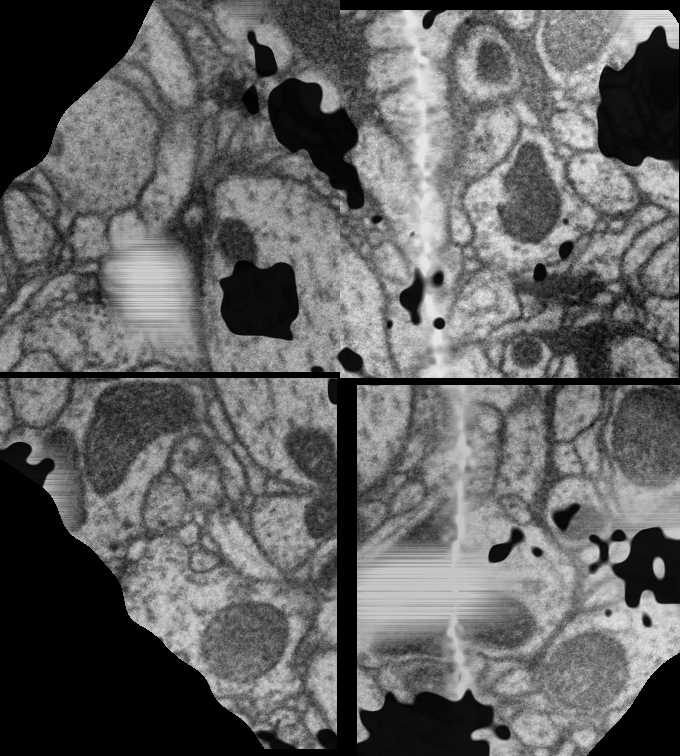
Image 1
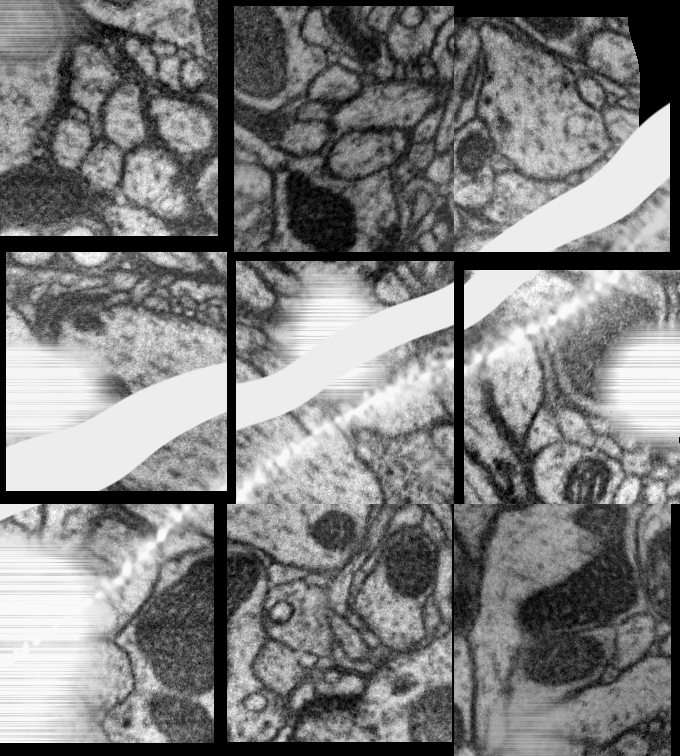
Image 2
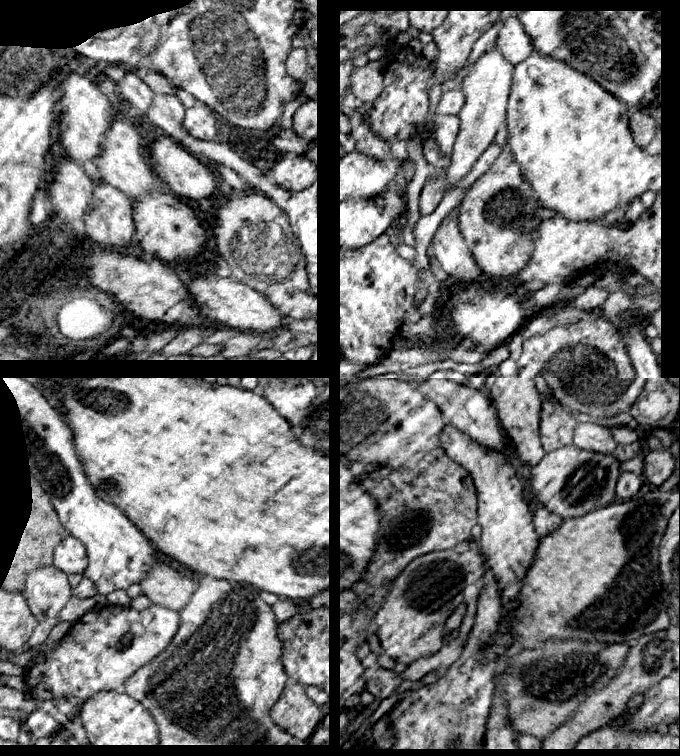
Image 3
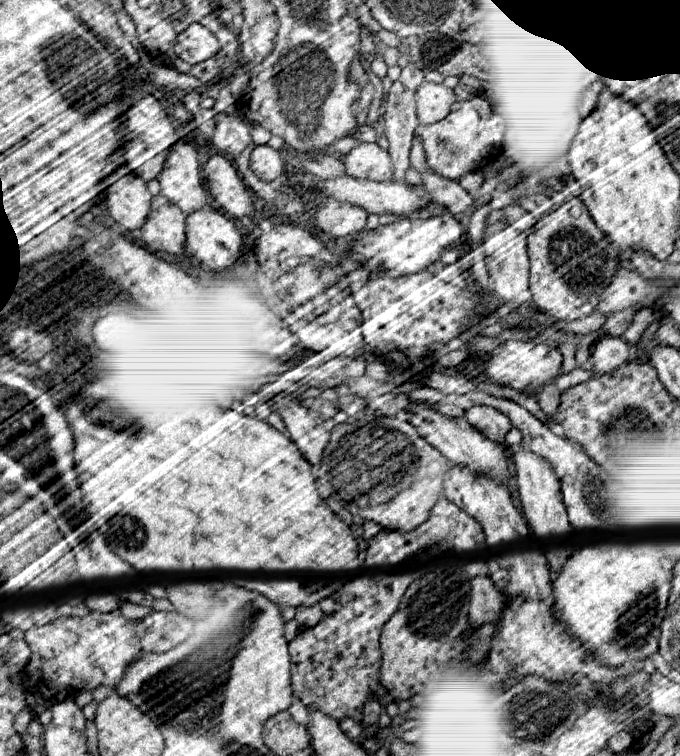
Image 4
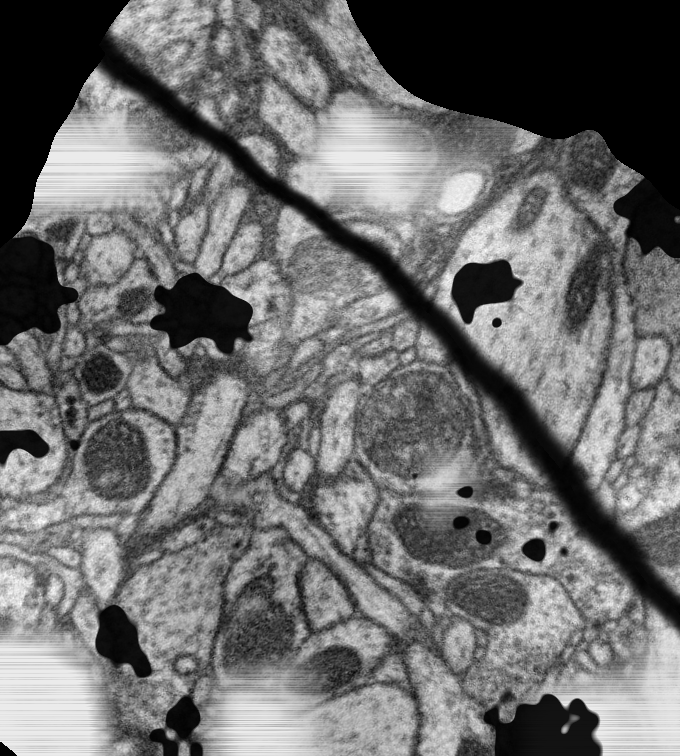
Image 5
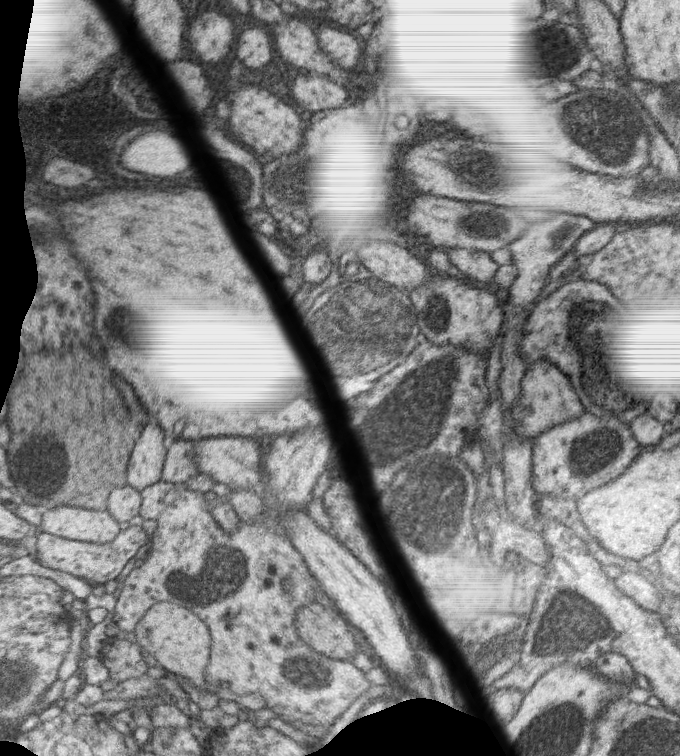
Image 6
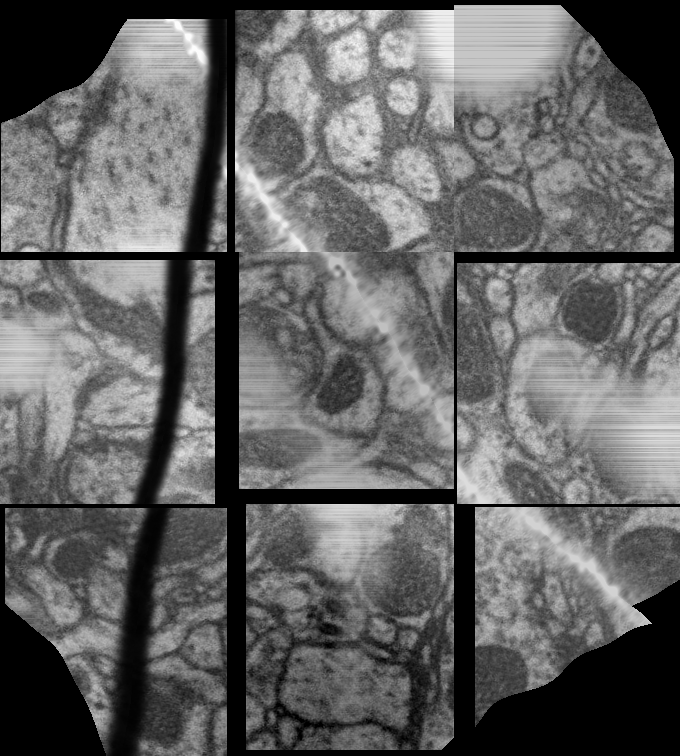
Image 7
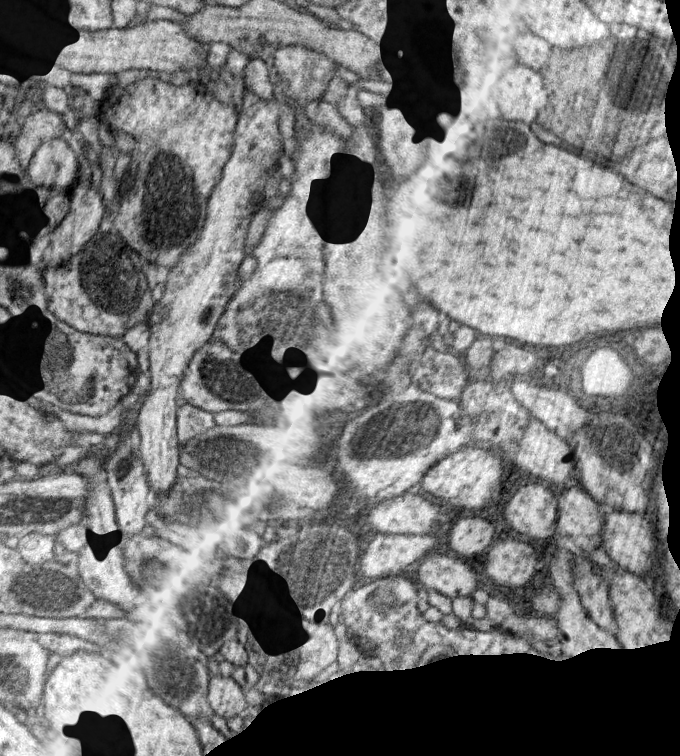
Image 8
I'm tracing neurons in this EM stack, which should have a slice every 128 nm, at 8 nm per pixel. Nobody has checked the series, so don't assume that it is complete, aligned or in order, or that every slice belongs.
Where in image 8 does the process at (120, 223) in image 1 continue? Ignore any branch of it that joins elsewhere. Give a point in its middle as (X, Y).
(522, 92)

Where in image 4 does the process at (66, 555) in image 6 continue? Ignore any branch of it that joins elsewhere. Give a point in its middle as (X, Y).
(74, 655)

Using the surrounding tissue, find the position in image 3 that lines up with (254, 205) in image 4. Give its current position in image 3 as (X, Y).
(196, 173)

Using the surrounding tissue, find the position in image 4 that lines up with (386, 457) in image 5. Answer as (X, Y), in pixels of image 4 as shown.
(412, 467)

